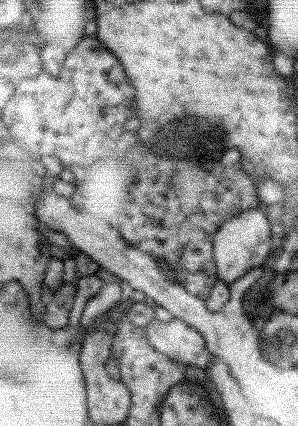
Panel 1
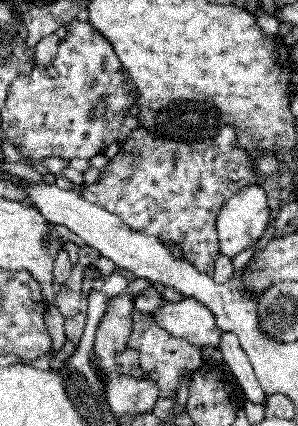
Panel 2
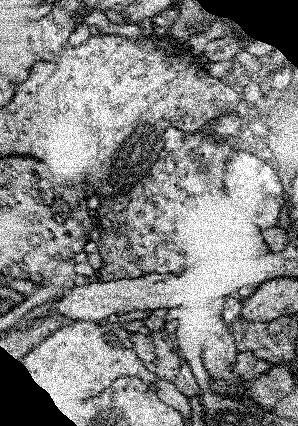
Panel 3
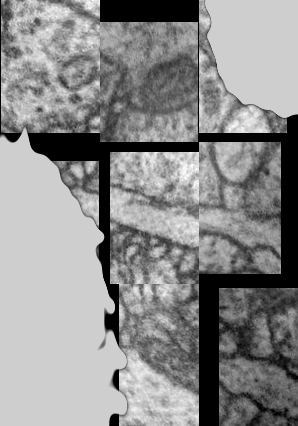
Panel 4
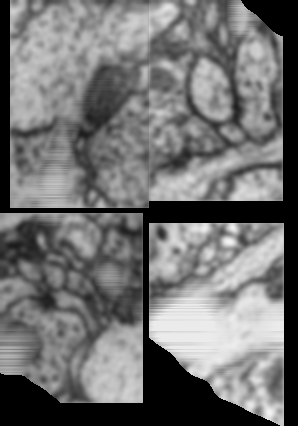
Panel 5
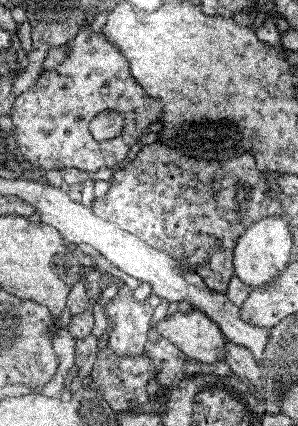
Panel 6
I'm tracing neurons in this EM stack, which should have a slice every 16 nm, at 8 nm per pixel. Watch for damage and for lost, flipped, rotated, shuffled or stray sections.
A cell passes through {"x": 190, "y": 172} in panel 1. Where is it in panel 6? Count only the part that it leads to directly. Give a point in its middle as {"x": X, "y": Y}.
{"x": 195, "y": 211}

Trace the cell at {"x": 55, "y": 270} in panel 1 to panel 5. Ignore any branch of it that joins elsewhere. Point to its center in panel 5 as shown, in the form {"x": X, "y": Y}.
{"x": 32, "y": 270}

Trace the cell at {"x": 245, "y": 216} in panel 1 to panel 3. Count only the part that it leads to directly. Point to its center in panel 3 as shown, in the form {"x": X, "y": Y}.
{"x": 256, "y": 190}

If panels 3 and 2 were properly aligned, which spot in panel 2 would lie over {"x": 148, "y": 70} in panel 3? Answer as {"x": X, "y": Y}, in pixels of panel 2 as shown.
{"x": 253, "y": 64}

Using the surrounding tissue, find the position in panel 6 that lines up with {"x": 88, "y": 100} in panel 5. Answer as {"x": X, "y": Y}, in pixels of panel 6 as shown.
{"x": 193, "y": 125}

